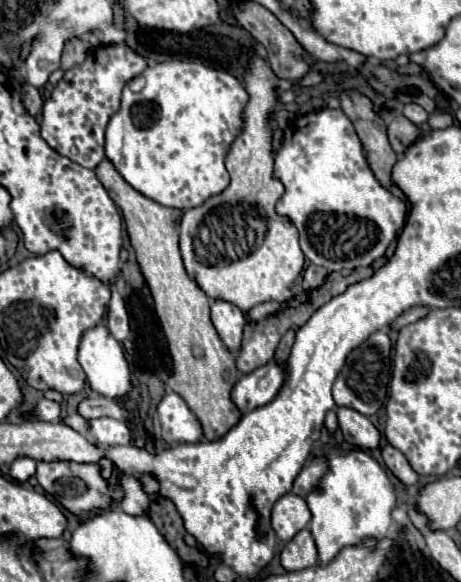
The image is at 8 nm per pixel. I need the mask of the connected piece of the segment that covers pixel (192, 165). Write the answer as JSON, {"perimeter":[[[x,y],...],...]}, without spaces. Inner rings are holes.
{"perimeter":[[[170,60],[170,62],[160,62],[160,64],[154,64],[154,66],[148,66],[144,72],[142,72],[142,78],[144,78],[144,90],[140,94],[134,94],[130,92],[130,88],[126,86],[124,92],[122,92],[122,102],[120,102],[120,110],[110,118],[108,122],[108,128],[106,128],[106,158],[114,164],[114,168],[118,170],[118,174],[134,188],[138,190],[140,194],[144,194],[146,198],[162,204],[162,206],[168,206],[168,208],[178,208],[178,210],[188,210],[188,208],[194,208],[194,206],[200,206],[206,198],[214,196],[214,194],[220,194],[226,186],[228,186],[228,170],[224,166],[224,156],[226,156],[226,150],[228,146],[232,144],[232,140],[236,138],[236,134],[240,132],[240,126],[242,126],[242,108],[244,104],[248,102],[248,94],[244,90],[244,86],[228,72],[224,70],[214,70],[210,66],[204,66],[200,62],[182,62],[182,60]]]}

